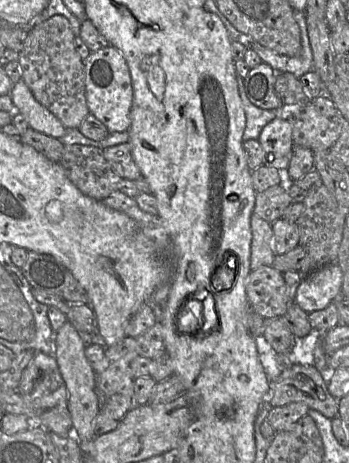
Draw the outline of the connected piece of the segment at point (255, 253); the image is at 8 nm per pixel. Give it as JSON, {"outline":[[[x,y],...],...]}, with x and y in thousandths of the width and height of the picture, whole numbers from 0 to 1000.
{"outline":[[[722,462],[716,488],[722,503],[716,551],[719,585],[748,575],[777,575],[791,553],[782,542],[779,482]]]}

